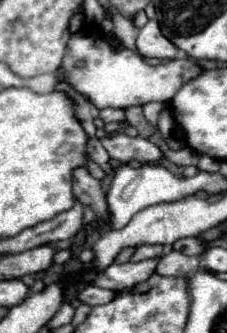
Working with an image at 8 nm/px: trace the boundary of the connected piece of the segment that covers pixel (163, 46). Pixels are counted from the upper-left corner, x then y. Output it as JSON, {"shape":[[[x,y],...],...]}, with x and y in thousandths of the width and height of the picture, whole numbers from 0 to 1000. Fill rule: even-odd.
{"shape":[[[652,60],[652,72],[634,84],[617,84],[599,138],[608,138],[608,156],[652,174],[749,180],[749,174],[784,174],[802,162],[731,108],[714,108],[696,60]]]}

